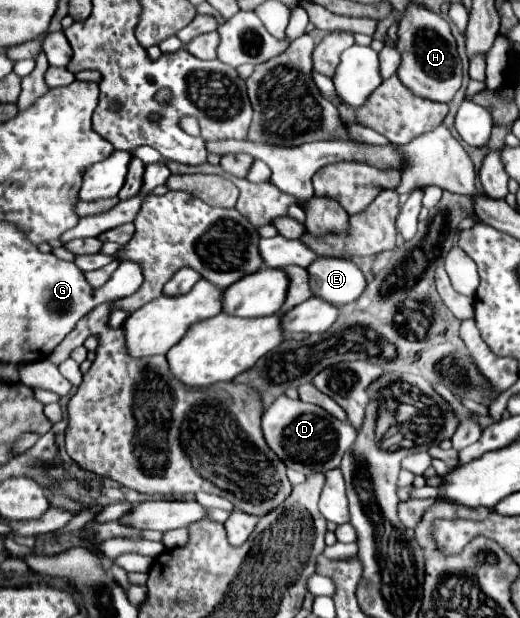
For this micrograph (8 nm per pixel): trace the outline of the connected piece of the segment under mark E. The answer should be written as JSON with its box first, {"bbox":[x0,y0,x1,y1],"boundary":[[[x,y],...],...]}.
{"bbox":[307,258,367,306],"boundary":[[[317,258],[307,272],[315,296],[323,296],[323,300],[331,300],[335,306],[357,300],[367,286],[361,268],[347,258]]]}

